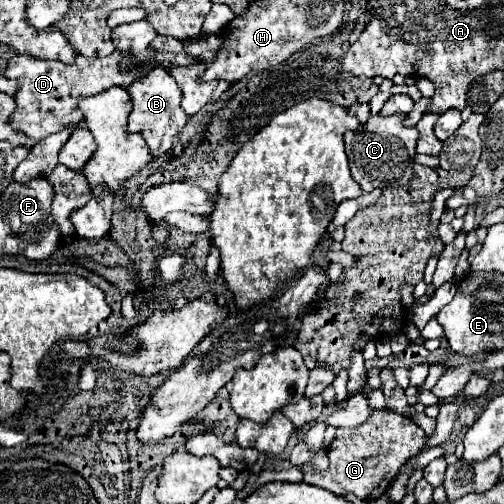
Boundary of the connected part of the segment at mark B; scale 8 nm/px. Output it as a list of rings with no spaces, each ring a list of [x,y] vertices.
[[[152,67],[146,73],[140,69],[136,73],[134,83],[128,85],[128,93],[134,103],[134,109],[128,119],[128,131],[142,133],[152,155],[162,155],[162,153],[170,155],[172,145],[174,145],[174,135],[178,135],[182,131],[184,123],[188,121],[188,115],[180,107],[182,91],[178,89],[176,81],[168,75],[168,71],[164,67]]]

